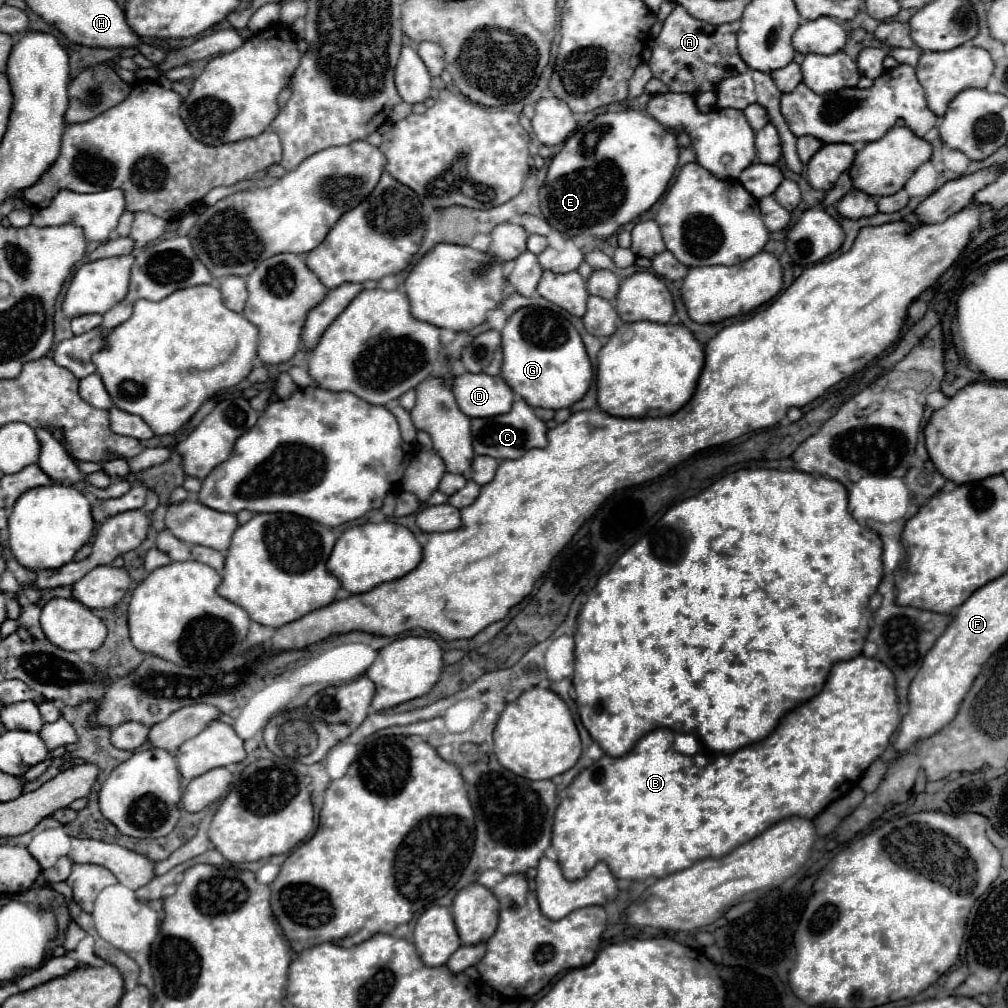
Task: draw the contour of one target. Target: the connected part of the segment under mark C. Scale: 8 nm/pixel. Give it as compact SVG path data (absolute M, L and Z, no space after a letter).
M525 400L513 402L511 412L495 416L495 418L475 418L471 420L473 430L473 450L477 454L493 456L497 460L513 460L525 454L531 448L545 448L547 446L547 426L533 414L533 408Z

